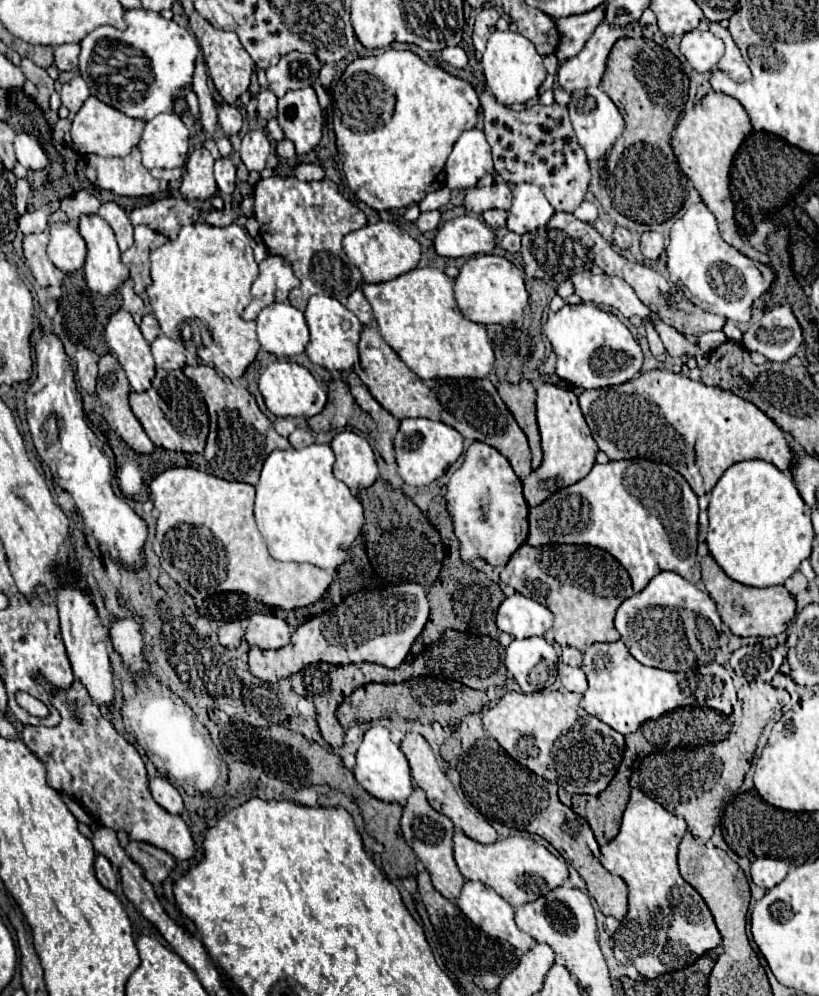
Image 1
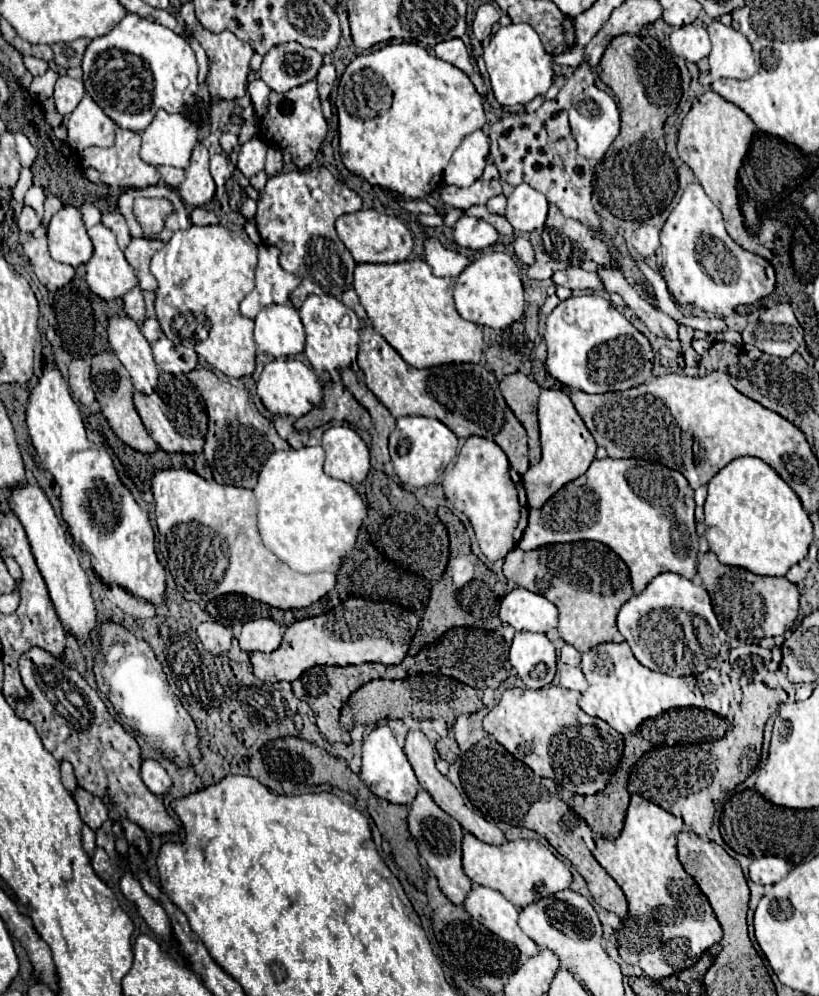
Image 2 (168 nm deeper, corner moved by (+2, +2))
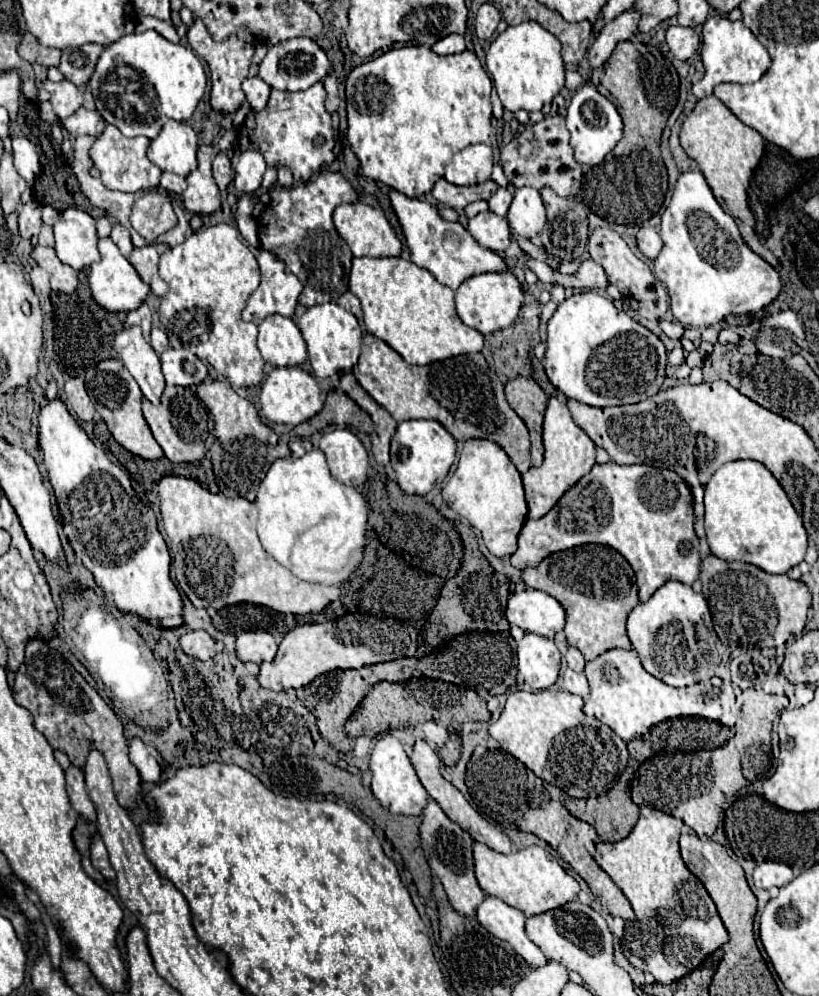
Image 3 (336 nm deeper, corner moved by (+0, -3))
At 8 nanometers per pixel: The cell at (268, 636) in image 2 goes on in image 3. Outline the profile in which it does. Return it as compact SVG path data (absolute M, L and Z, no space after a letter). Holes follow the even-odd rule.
M243 631L237 637L237 657L241 661L273 661L277 653L277 641L269 631Z

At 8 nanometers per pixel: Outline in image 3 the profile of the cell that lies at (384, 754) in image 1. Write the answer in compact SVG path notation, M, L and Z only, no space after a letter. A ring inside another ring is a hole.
M391 733L381 735L373 747L369 769L373 773L371 791L383 807L387 807L391 813L399 813L399 815L421 815L421 811L427 803L427 791L421 785L413 765L409 763L409 757L399 739L395 739Z

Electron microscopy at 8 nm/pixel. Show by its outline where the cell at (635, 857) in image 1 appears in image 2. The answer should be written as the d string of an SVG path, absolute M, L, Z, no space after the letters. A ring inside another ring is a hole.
M633 794L621 836L613 842L595 842L597 852L593 852L629 902L629 914L617 930L619 954L627 964L639 966L653 980L693 966L723 936L707 896L677 858L675 842L681 828L681 818Z

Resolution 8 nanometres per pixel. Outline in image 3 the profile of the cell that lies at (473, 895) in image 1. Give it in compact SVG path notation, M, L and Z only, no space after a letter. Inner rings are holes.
M485 897L477 907L477 921L491 935L513 945L530 968L536 969L547 963L541 949L525 935L525 915L519 909L509 907L497 897Z

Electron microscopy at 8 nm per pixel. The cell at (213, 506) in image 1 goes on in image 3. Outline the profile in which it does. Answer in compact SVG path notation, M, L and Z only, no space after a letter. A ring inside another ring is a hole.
M167 475L157 483L157 497L161 501L161 519L163 527L167 531L167 537L171 541L171 553L173 553L173 567L175 567L175 579L179 583L179 589L189 597L189 601L199 607L213 607L223 609L227 605L235 603L255 603L265 605L277 613L291 613L291 615L307 615L307 613L319 613L329 603L340 598L339 585L321 585L321 583L309 583L301 581L289 569L279 565L259 543L257 537L257 507L255 503L237 497L229 499L221 493L209 493L203 489L197 481L187 477L175 477Z

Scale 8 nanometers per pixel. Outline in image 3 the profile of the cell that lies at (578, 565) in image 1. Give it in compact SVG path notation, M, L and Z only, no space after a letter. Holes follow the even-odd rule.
M581 545L559 551L545 557L539 565L523 569L521 579L527 587L545 591L563 605L567 613L567 641L581 649L587 661L615 647L631 649L631 641L625 633L625 619L639 603L639 597L631 565L615 549L605 545Z

